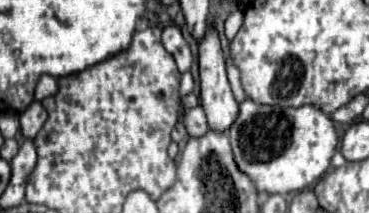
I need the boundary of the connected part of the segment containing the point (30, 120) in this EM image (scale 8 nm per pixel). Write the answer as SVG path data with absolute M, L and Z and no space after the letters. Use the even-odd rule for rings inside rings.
M33 102L23 114L21 114L21 130L25 138L35 138L35 134L41 130L41 126L47 120L47 110L41 102Z

